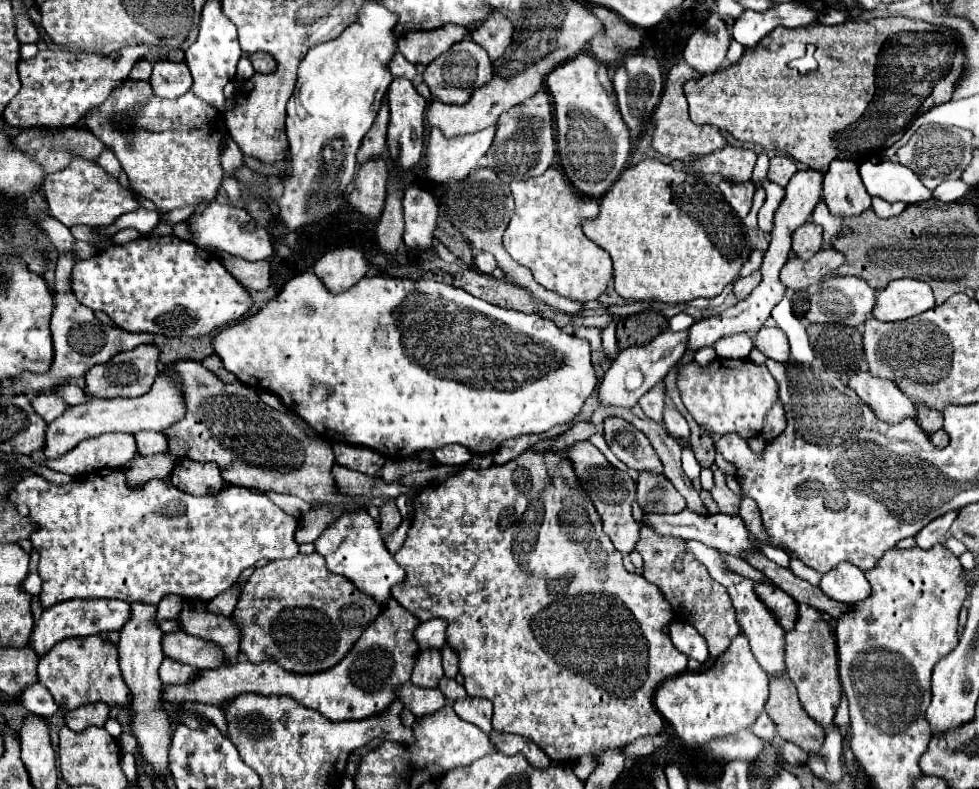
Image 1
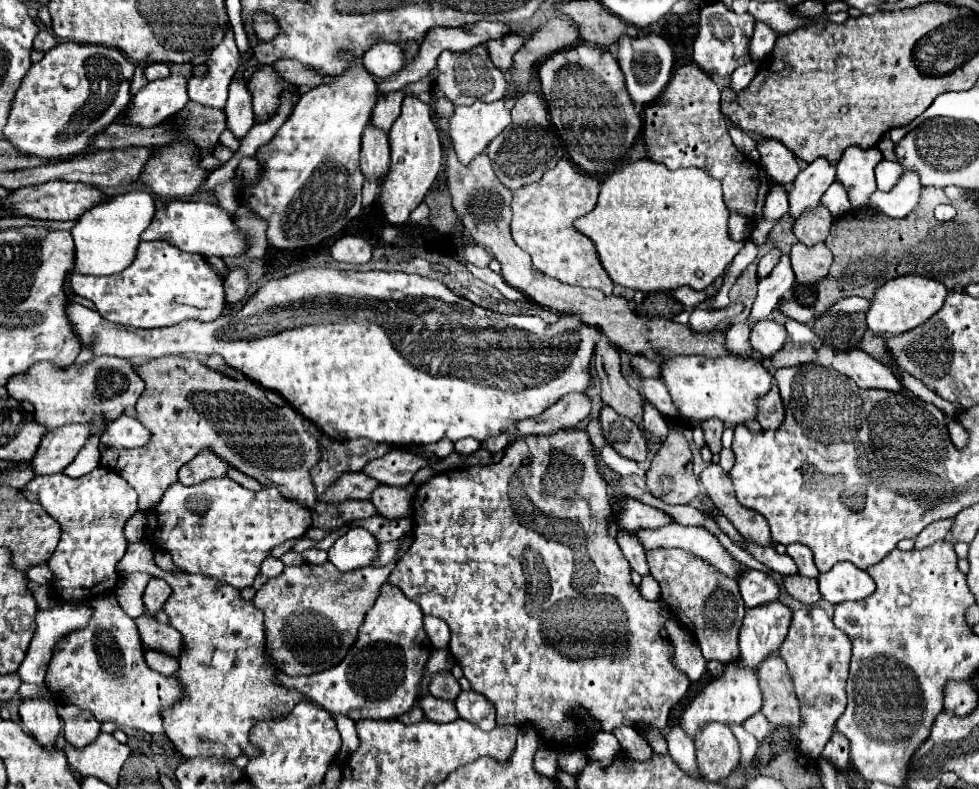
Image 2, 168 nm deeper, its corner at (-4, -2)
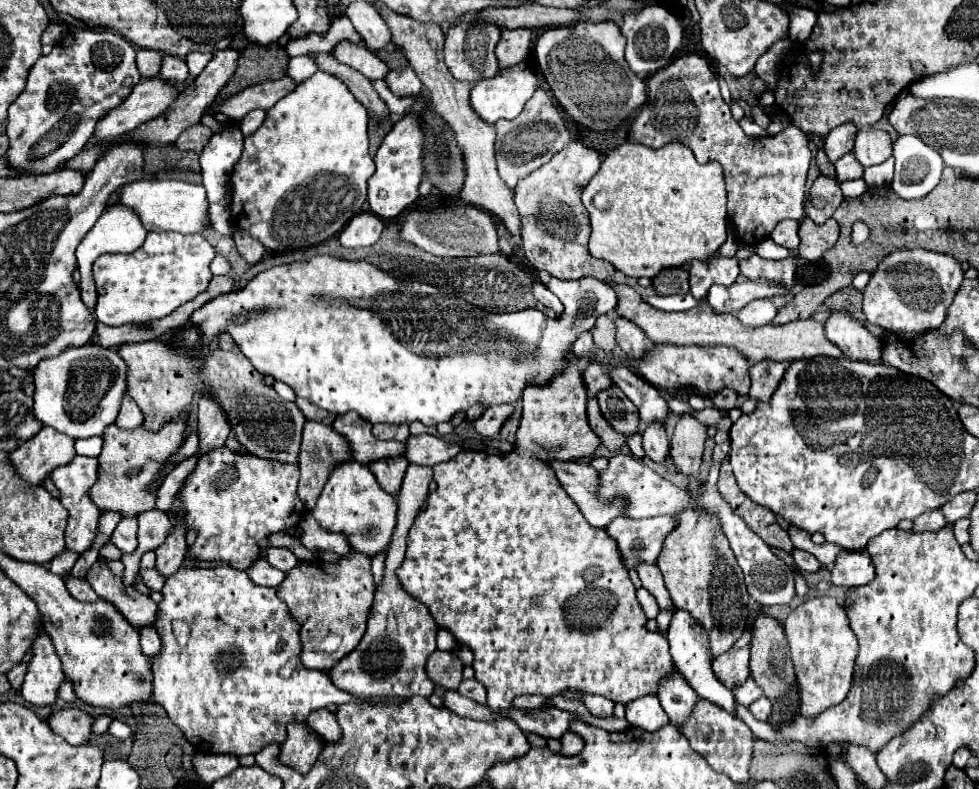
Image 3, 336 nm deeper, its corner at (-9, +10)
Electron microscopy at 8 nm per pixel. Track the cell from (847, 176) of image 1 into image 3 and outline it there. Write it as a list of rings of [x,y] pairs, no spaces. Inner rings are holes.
[[[878,128],[860,130],[856,134],[852,154],[864,168],[880,164],[892,154],[892,140],[884,130],[878,130]]]

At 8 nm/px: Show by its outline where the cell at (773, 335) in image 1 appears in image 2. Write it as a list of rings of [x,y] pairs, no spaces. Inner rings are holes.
[[[759,320],[759,324],[751,326],[749,340],[751,340],[751,348],[759,356],[771,358],[787,342],[787,332],[781,324],[773,322],[773,320],[763,320],[763,322]]]

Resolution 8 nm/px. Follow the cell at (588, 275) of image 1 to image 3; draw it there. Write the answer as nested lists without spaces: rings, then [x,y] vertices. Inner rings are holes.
[[[570,142],[548,164],[522,178],[516,188],[516,208],[522,220],[522,248],[536,270],[544,270],[560,280],[578,280],[592,276],[596,280],[612,280],[614,268],[606,260],[598,260],[588,252],[590,220],[580,202],[582,190],[598,174],[602,166],[600,154],[580,142]]]

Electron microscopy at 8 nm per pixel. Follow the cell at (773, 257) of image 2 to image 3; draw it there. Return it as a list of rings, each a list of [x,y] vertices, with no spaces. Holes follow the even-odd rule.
[[[782,220],[770,234],[770,238],[778,244],[784,246],[788,250],[796,250],[798,248],[798,222],[796,220]]]

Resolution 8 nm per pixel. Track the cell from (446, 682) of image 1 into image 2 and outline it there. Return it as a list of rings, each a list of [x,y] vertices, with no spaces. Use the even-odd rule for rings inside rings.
[[[441,670],[431,676],[431,682],[429,682],[431,696],[441,698],[441,700],[455,700],[459,692],[461,692],[459,682],[453,678],[453,674],[449,670]]]

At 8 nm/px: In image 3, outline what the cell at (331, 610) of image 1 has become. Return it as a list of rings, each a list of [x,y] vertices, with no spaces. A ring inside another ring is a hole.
[[[352,552],[350,556],[340,558],[336,564],[328,562],[328,570],[322,562],[300,562],[286,574],[284,582],[276,590],[278,598],[288,604],[290,616],[300,624],[300,660],[306,668],[328,670],[332,664],[336,664],[336,660],[352,652],[364,634],[374,588],[370,556],[364,556],[362,552]]]

